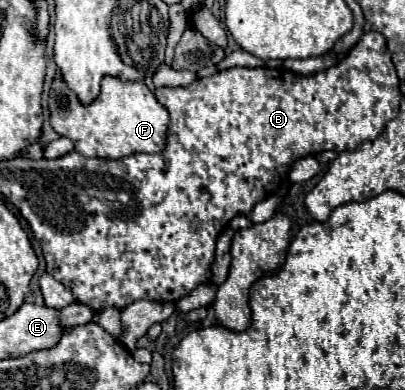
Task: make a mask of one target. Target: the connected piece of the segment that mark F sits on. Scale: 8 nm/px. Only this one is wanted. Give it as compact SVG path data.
M57 71L47 103L51 127L59 135L71 139L75 143L75 151L85 157L121 159L133 153L159 153L165 145L169 113L163 105L159 105L153 91L141 81L121 81L119 77L105 75L99 97L93 103L83 105Z

